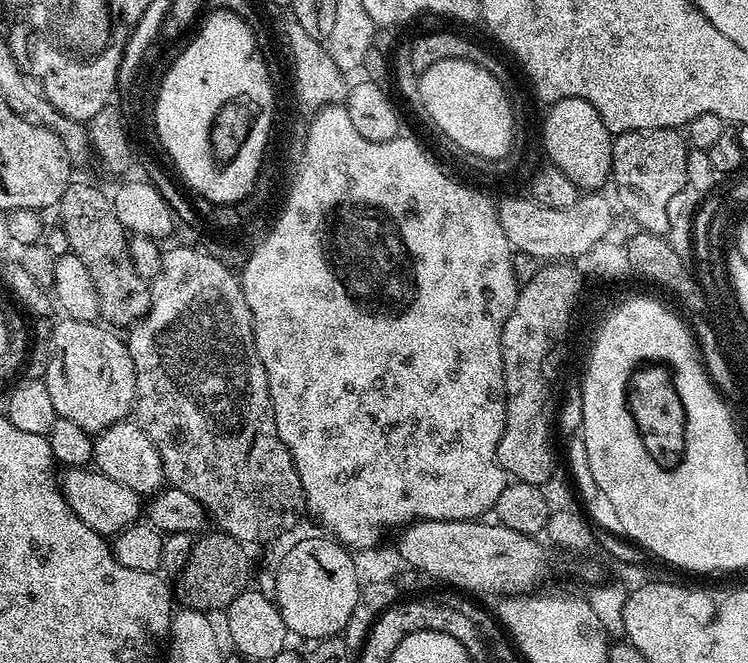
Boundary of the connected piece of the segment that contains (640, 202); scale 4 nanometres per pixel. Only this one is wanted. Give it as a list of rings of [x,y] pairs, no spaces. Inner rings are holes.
[[[651,128],[645,132],[622,132],[612,142],[611,183],[616,183],[620,204],[637,220],[639,227],[656,236],[668,231],[666,206],[682,190],[686,178],[686,158],[690,145],[675,128]]]

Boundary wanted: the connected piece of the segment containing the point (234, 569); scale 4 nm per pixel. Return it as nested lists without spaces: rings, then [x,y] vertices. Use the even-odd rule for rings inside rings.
[[[219,530],[201,535],[194,543],[191,558],[182,574],[188,586],[187,600],[193,607],[209,610],[212,606],[226,608],[238,594],[247,591],[250,578],[250,560],[241,541]],[[200,539],[200,540],[199,540]]]

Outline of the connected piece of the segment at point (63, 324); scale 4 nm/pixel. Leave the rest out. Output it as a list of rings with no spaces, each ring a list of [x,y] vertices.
[[[60,318],[52,328],[48,365],[44,375],[46,390],[54,402],[57,417],[69,419],[89,434],[99,434],[111,424],[125,419],[136,402],[136,371],[128,345],[99,323]]]

